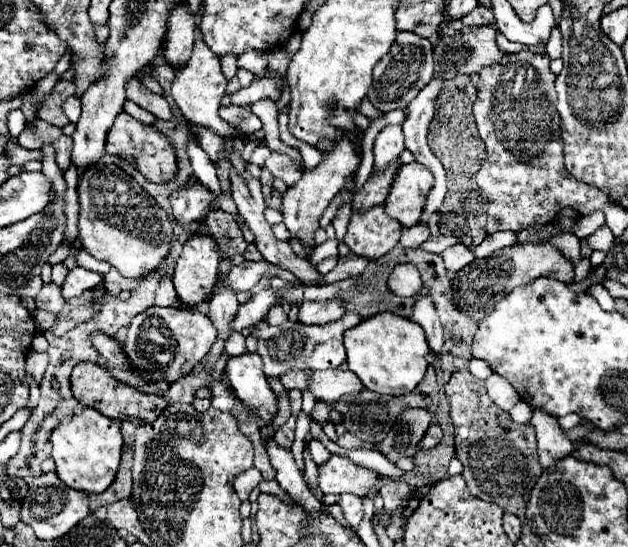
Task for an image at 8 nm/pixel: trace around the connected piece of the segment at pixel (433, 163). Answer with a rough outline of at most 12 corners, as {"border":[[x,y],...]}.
{"border":[[443,79],[407,105],[405,147],[435,177],[423,223],[441,207],[445,169],[427,145],[427,127]]}

